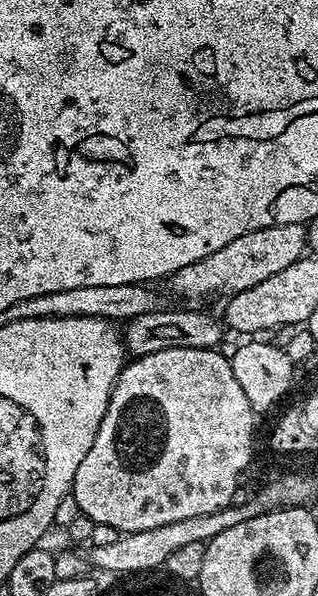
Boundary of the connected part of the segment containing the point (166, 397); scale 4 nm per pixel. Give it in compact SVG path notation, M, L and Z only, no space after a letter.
M161 349L161 353L149 353L132 358L119 374L115 388L111 391L107 412L101 421L97 437L93 441L93 449L89 449L89 453L85 453L85 461L81 461L81 465L77 465L73 494L80 512L84 516L88 515L92 524L109 525L121 533L130 533L157 529L163 525L173 525L175 521L185 521L187 517L201 517L207 513L217 513L222 507L232 506L234 499L231 498L237 495L241 483L225 485L225 481L219 481L219 475L221 475L221 471L219 471L219 435L213 437L213 421L207 421L207 403L201 403L201 353L199 353L199 349Z

